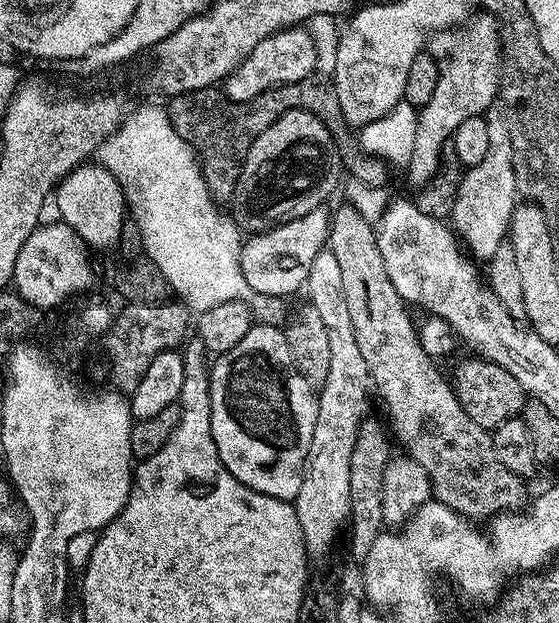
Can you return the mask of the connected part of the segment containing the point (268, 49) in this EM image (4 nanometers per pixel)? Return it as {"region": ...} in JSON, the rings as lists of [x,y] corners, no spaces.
{"region":[[[285,28],[271,34],[254,47],[242,64],[224,79],[222,90],[234,102],[250,100],[275,86],[285,86],[309,77],[317,69],[316,49],[309,31],[304,28]]]}

